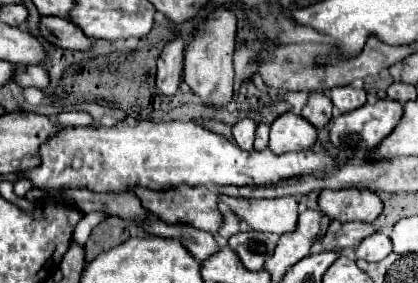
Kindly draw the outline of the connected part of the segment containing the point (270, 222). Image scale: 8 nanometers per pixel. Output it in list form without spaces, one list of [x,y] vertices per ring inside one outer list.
[[[220,194],[220,200],[238,218],[248,222],[252,230],[286,234],[296,228],[298,202],[292,196],[274,198],[274,200],[248,200],[248,198],[232,198]]]

